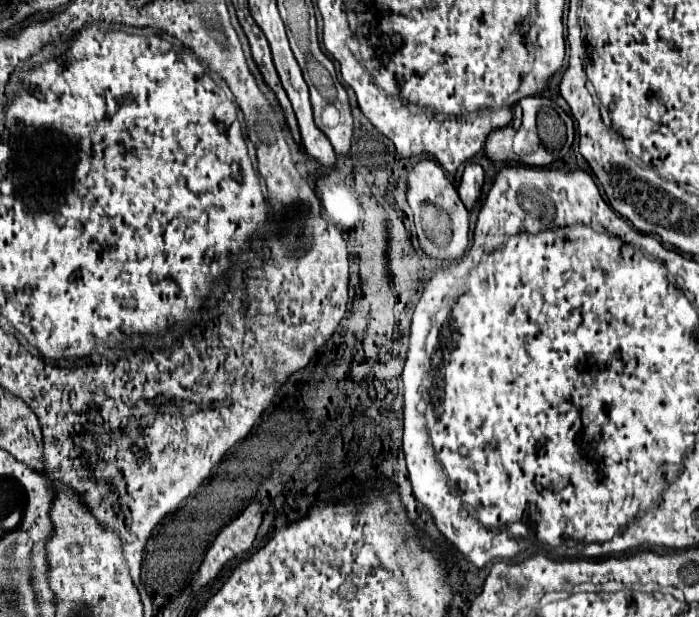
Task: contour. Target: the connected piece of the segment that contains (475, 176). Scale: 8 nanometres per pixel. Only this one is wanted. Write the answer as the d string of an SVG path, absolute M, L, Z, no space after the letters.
M466 165L464 173L462 173L462 179L460 179L460 185L458 185L458 193L460 193L460 199L462 203L472 209L474 203L480 199L480 193L482 193L482 185L484 185L484 171L480 165Z

